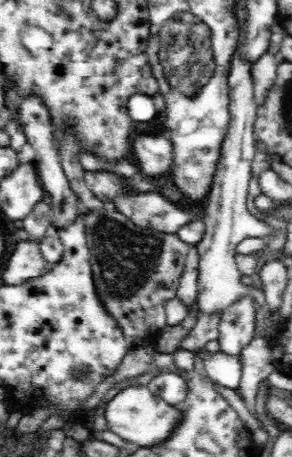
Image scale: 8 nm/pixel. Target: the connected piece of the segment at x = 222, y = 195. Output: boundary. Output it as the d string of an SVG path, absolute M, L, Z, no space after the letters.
M236 50L232 62L232 70L228 76L229 127L221 145L217 170L214 173L213 184L204 208L202 221L206 227L206 234L196 244L199 250L198 305L204 313L223 312L229 304L240 298L240 295L250 293L252 287L242 283L243 275L238 271L238 266L234 261L234 255L237 253L236 246L244 238L265 239L272 232L268 223L261 222L248 211L248 190L250 190L248 184L252 180L252 163L257 142L254 122L258 111L254 104L251 67L245 60L239 58L239 50Z

